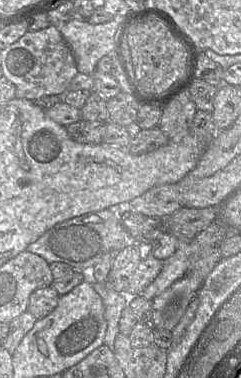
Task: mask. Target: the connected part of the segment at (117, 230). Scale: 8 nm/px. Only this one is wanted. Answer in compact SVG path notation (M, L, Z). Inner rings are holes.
M119 206L83 214L56 224L35 242L30 243L26 251L46 260L48 264L62 262L76 271L88 274L105 253L118 253L127 246L139 243L123 226Z

